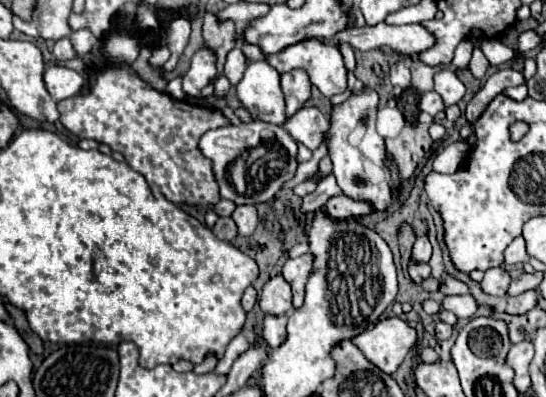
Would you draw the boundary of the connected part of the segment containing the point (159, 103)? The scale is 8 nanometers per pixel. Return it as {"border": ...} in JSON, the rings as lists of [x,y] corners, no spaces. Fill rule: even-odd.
{"border":[[[127,65],[93,69],[93,75],[97,83],[87,95],[59,101],[59,121],[79,139],[95,139],[119,151],[129,167],[141,173],[149,187],[165,195],[171,203],[217,203],[221,197],[217,195],[211,163],[199,153],[199,139],[205,131],[227,125],[221,111],[175,101],[151,89]]]}

